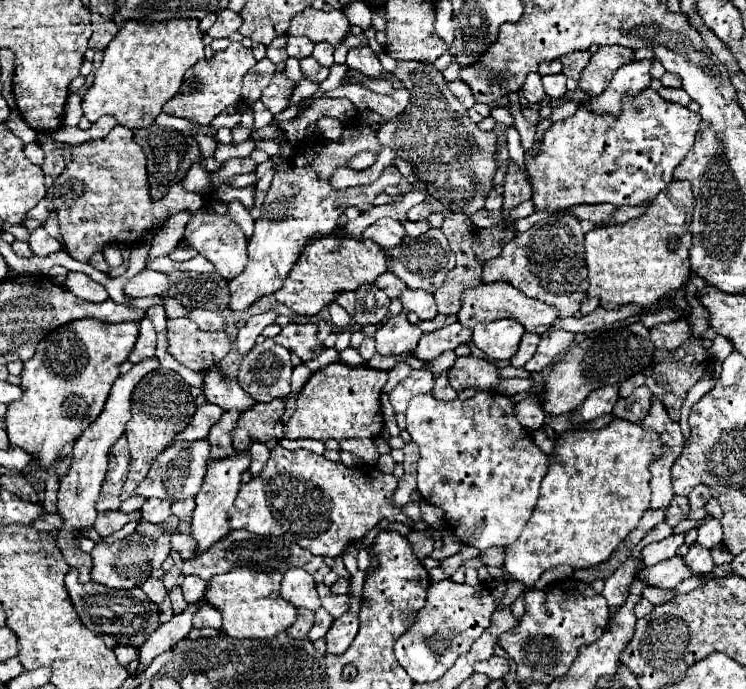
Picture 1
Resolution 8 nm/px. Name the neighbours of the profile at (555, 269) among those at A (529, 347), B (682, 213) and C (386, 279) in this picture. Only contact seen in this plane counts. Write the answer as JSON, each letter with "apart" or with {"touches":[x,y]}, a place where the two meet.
{"A":"apart","B":{"touches":[586,265]},"C":"apart"}

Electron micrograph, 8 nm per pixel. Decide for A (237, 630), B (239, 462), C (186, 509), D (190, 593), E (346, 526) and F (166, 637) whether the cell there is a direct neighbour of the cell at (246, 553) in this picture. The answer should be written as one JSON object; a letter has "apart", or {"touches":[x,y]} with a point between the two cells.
{"A":{"touches":[248,567]},"B":{"touches":[216,542]},"C":"apart","D":{"touches":[198,576]},"E":{"touches":[283,538]},"F":"apart"}

